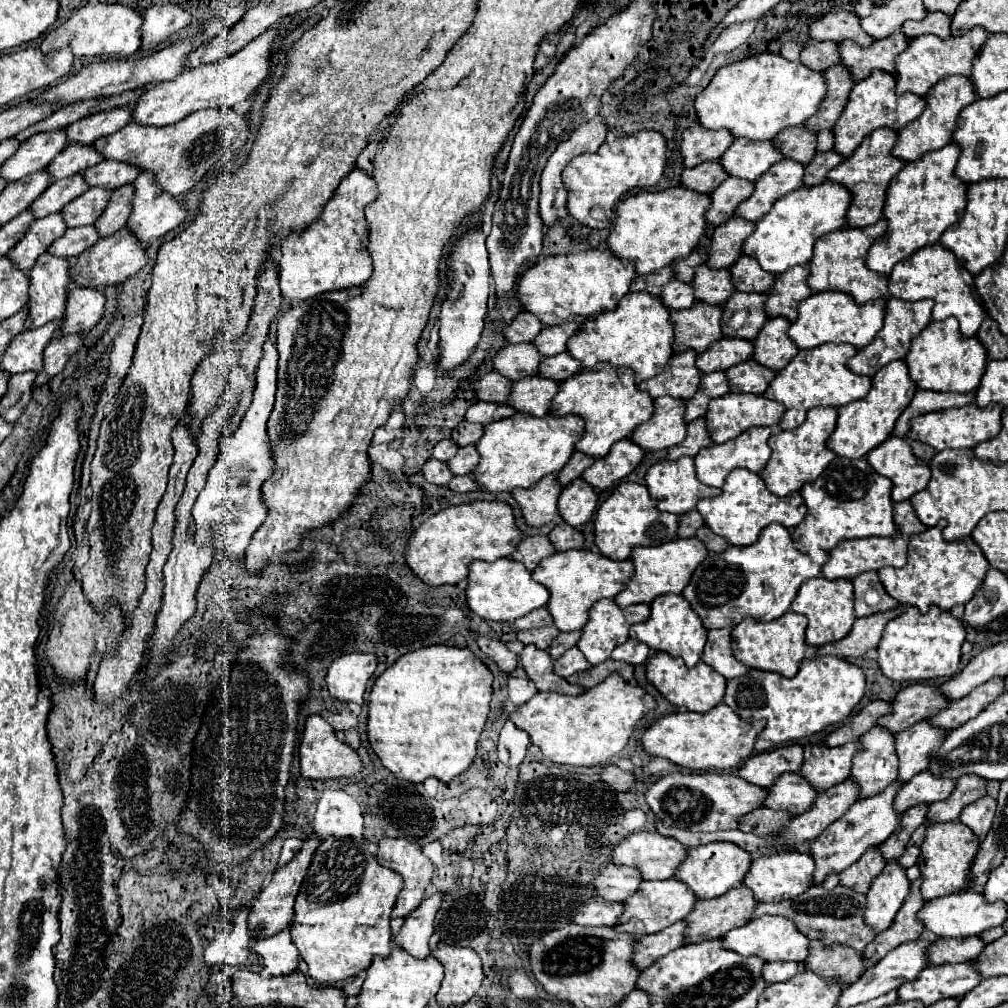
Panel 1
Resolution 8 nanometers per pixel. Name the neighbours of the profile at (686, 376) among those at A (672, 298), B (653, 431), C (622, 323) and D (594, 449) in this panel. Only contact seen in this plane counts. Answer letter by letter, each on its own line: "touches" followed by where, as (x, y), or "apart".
A: apart
B: touches (670, 396)
C: touches (658, 372)
D: touches (645, 391)

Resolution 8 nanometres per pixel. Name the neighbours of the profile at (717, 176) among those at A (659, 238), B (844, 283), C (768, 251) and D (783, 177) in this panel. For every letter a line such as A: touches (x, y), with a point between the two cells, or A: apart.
A: touches (693, 190)
B: apart
C: apart
D: apart

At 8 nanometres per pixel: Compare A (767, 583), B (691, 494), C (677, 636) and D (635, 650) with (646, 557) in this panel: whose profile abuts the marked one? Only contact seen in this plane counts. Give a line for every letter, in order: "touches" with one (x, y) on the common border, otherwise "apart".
A: touches (693, 573)
B: apart
C: touches (664, 594)
D: apart

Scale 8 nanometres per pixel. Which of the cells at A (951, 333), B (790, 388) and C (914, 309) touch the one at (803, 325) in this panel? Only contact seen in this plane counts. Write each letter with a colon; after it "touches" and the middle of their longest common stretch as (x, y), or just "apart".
A: apart
B: touches (830, 342)
C: touches (879, 329)

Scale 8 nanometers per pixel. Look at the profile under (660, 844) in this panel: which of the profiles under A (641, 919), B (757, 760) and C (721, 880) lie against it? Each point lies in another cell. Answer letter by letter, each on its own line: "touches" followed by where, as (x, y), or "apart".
A: touches (658, 879)
B: apart
C: touches (680, 864)

